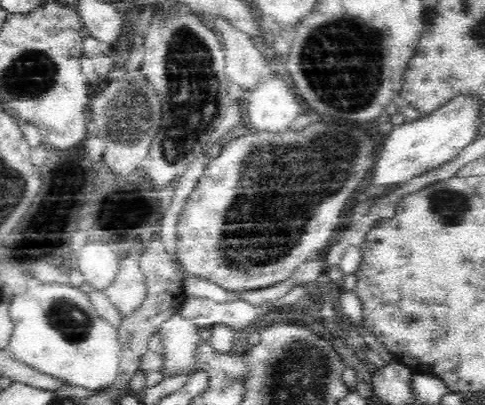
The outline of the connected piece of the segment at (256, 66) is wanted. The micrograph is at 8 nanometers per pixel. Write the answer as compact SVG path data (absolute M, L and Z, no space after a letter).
M213 18L210 22L216 28L216 31L221 34L222 40L225 43L225 70L230 82L242 88L244 92L253 90L268 73L265 56L253 46L251 38L245 32L237 30L230 22L222 18Z

